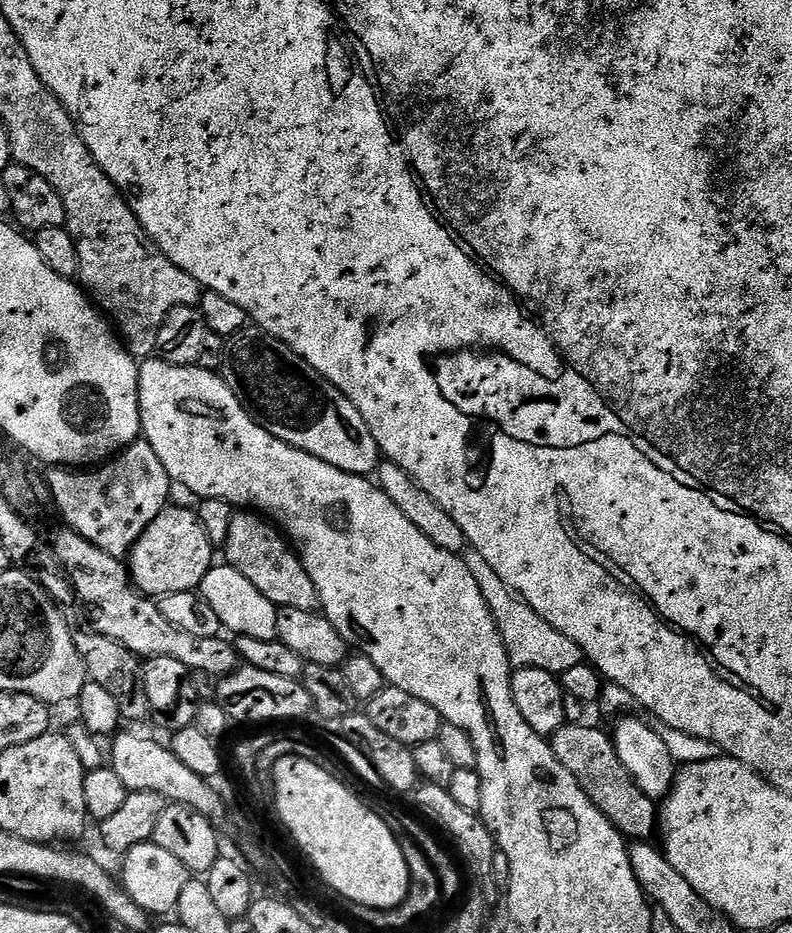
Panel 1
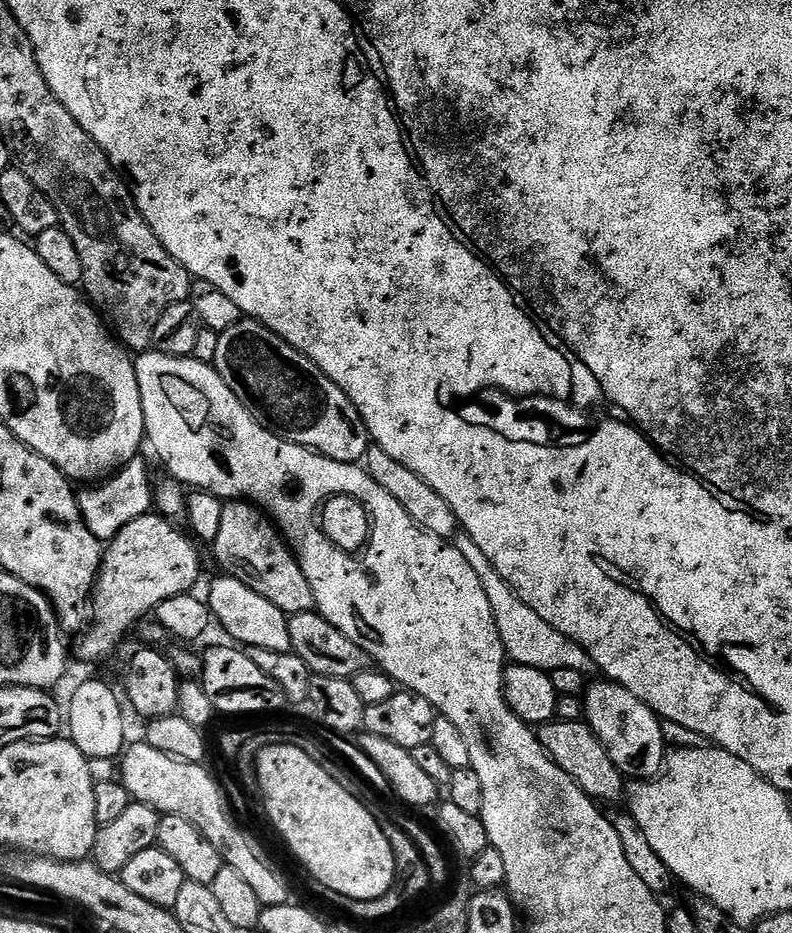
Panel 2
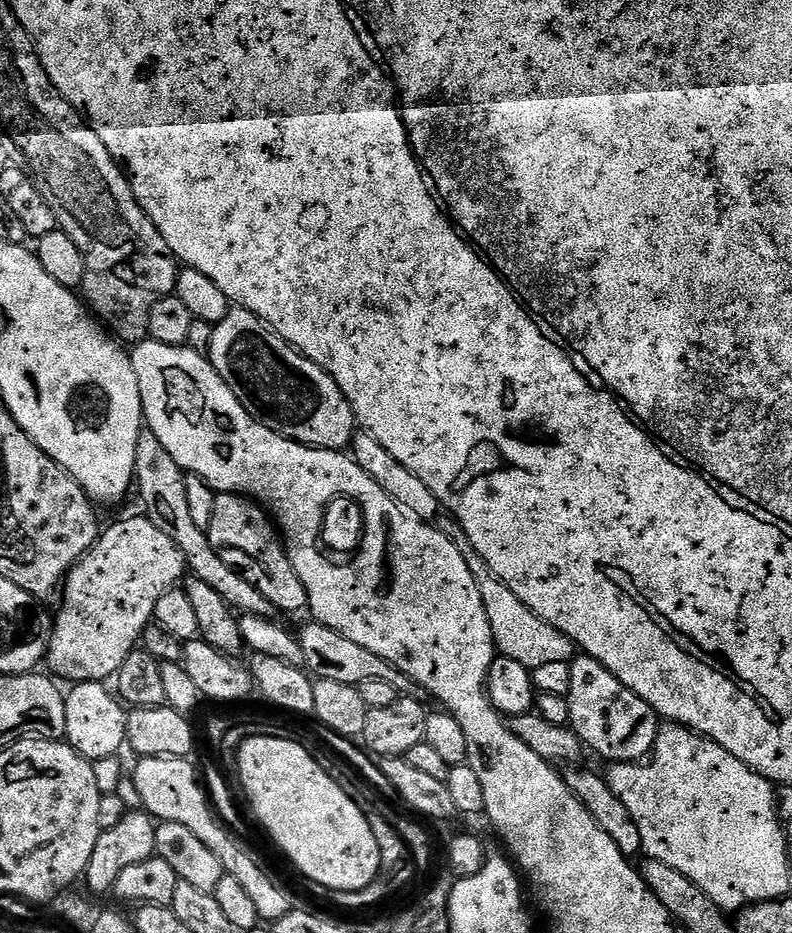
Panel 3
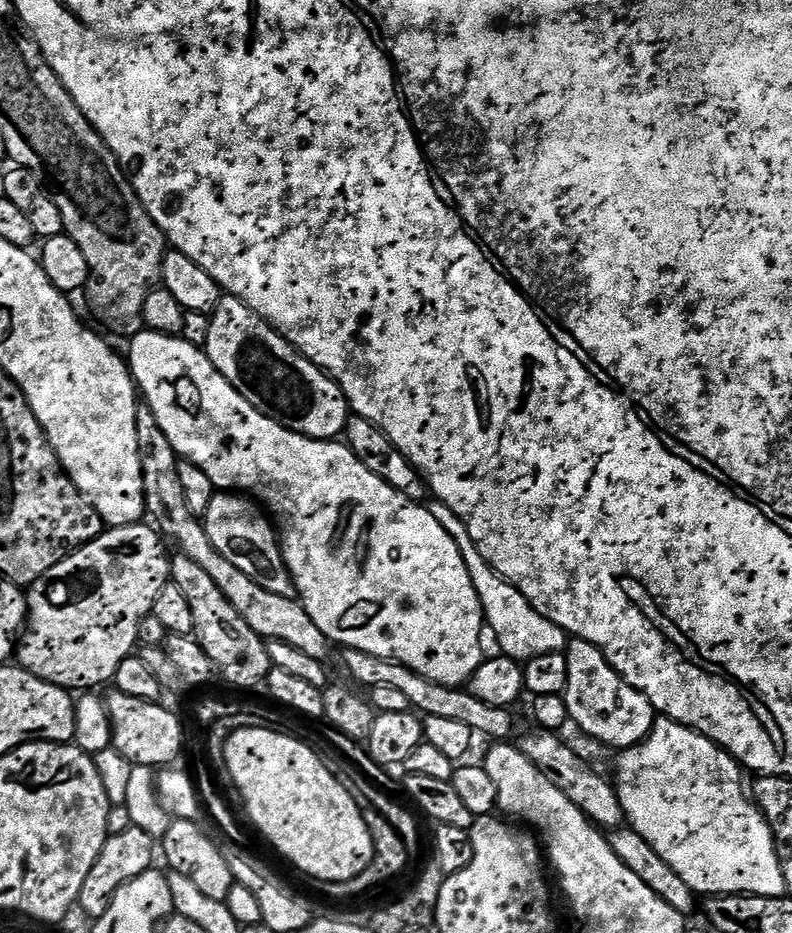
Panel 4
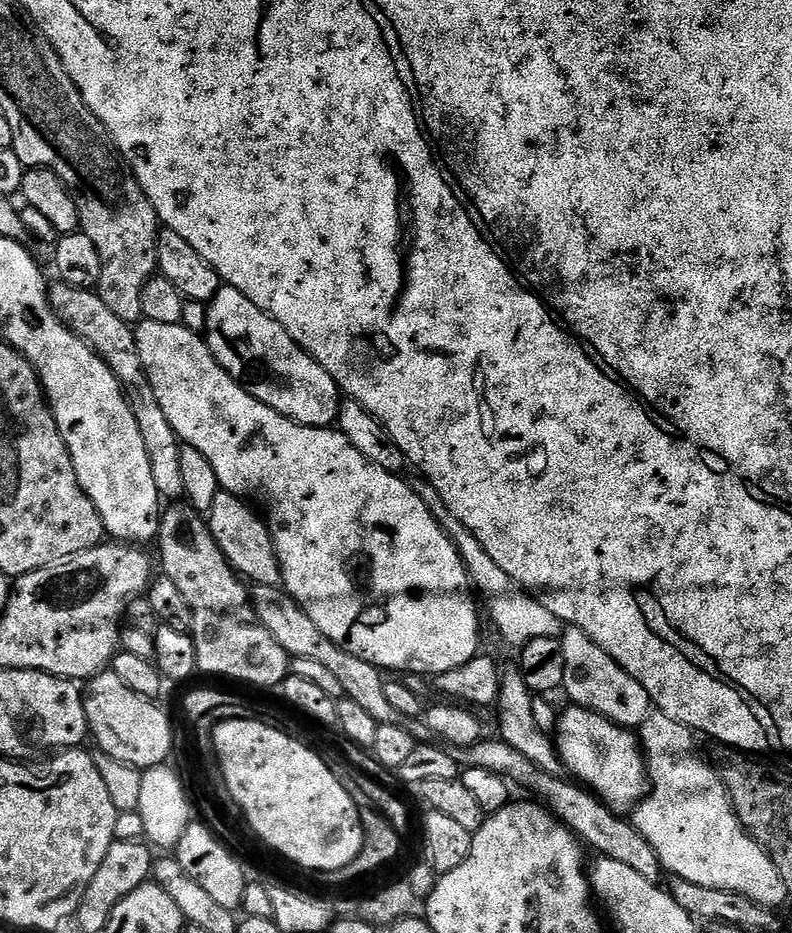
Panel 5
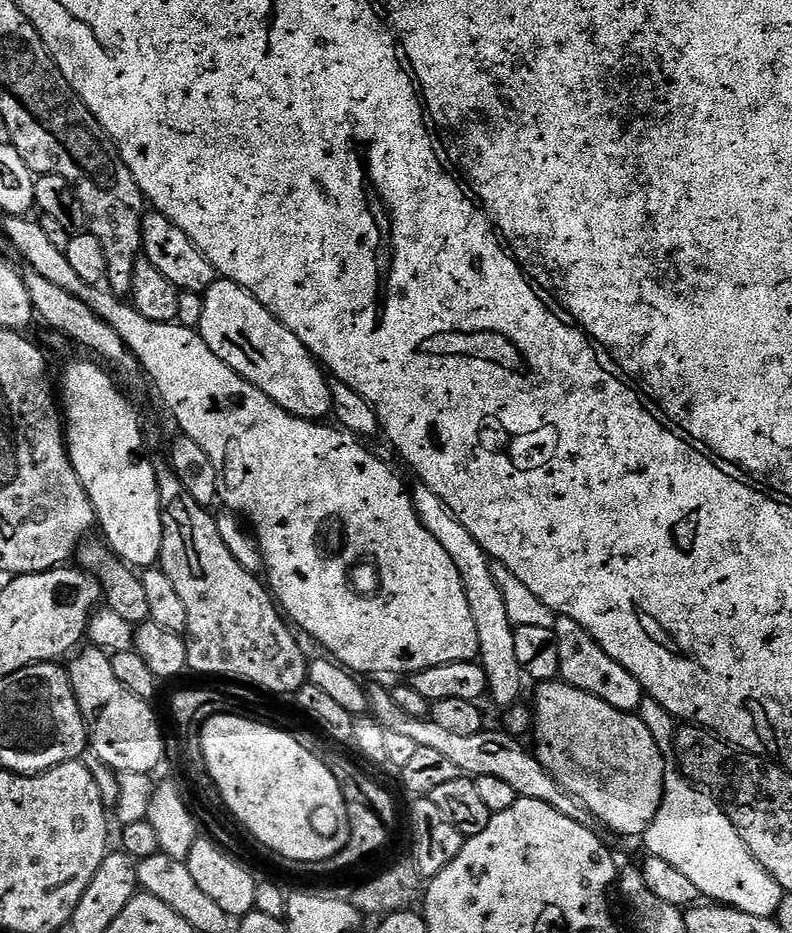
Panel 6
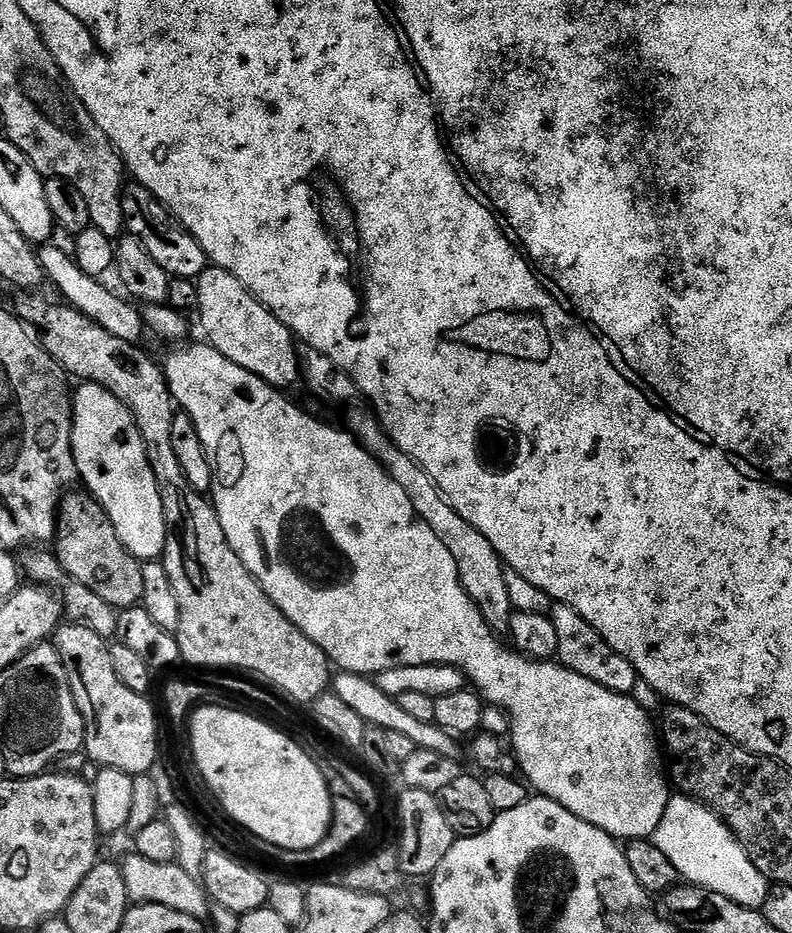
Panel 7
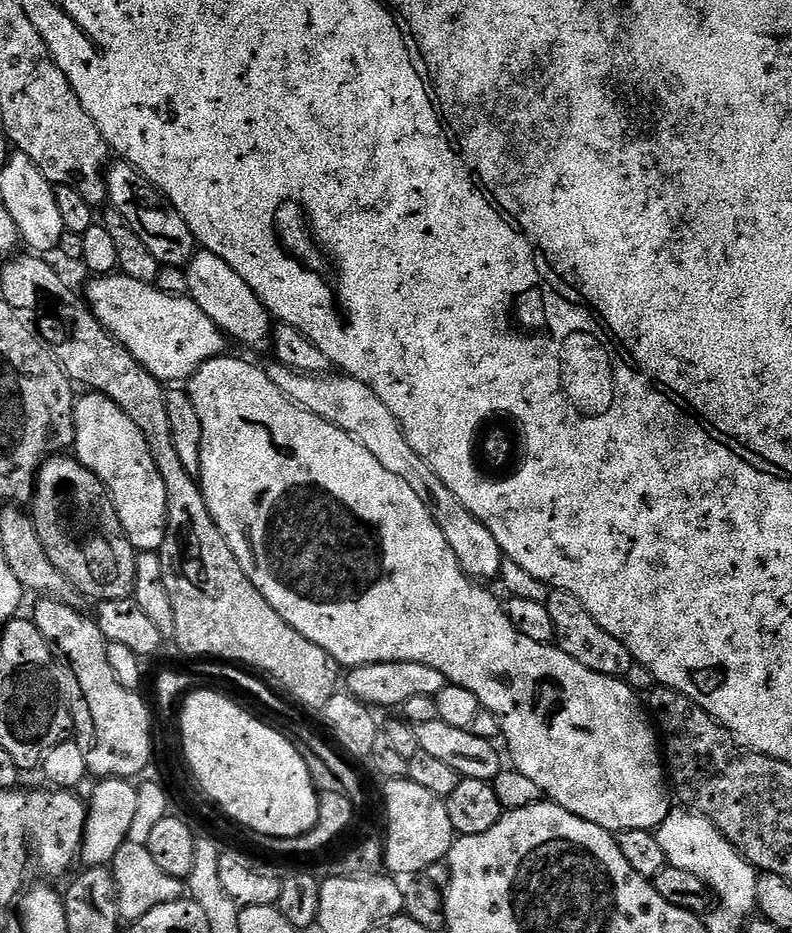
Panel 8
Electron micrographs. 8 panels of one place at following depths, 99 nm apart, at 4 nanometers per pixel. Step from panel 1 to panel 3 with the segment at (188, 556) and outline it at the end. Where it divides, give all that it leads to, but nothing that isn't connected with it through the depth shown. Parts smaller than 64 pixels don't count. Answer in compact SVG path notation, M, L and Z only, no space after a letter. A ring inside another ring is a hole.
M147 515L132 516L129 520L120 520L117 524L112 524L103 529L100 539L96 541L94 547L78 561L71 571L68 572L66 579L62 584L62 596L64 592L64 601L60 604L60 613L54 616L52 625L52 640L48 644L48 654L46 657L47 667L50 669L53 677L59 678L61 681L70 680L73 685L80 683L90 683L92 681L108 682L119 672L122 662L126 662L126 654L130 654L141 643L143 634L148 625L154 620L154 606L158 606L158 598L162 598L162 594L166 594L170 589L177 587L185 579L186 565L182 550L178 550L178 546L174 542L174 538L162 534L162 530L158 530L158 526L154 526L154 522L148 519Z

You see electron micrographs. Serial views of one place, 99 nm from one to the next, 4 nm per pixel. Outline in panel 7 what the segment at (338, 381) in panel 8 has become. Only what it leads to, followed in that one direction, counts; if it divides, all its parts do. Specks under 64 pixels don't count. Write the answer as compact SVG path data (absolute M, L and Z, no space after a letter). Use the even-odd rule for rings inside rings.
M371 411L368 412L356 412L349 418L347 427L352 435L384 465L384 469L391 474L394 482L398 482L398 486L406 490L406 498L410 498L417 517L423 520L426 526L430 526L430 530L434 530L434 534L442 538L446 550L454 554L454 562L458 566L462 586L468 597L478 606L482 618L486 618L492 631L497 634L507 633L514 609L510 602L510 590L506 590L504 561L496 553L494 546L486 542L484 535L474 530L474 526L470 526L470 522L466 522L466 518L462 518L462 514L458 514L454 506L450 506L447 496L430 478L430 474L426 474L426 470L418 466L418 462L411 460L401 448L396 447L392 437L384 431L379 419Z

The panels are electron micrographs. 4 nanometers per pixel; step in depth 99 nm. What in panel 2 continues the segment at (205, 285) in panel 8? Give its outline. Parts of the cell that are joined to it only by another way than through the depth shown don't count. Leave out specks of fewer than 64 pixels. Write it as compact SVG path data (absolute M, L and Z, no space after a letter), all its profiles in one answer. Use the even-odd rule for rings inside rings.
M241 318L230 330L220 333L218 338L218 354L215 370L234 390L234 398L242 402L242 406L263 428L270 430L275 436L281 436L303 448L321 452L326 458L334 458L338 462L354 464L363 461L370 447L370 437L358 410L342 394L342 390L310 358L306 358L294 346L287 344L278 334L271 332L256 320Z

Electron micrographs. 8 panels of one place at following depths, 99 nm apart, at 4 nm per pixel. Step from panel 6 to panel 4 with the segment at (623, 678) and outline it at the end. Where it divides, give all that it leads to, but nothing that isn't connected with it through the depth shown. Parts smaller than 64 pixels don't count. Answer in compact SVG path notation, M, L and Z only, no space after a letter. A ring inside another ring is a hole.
M569 639L564 652L566 658L566 690L564 701L569 721L577 724L586 735L608 748L633 748L648 737L657 718L651 702L637 688L627 684L614 670L610 661L596 647L585 640Z

